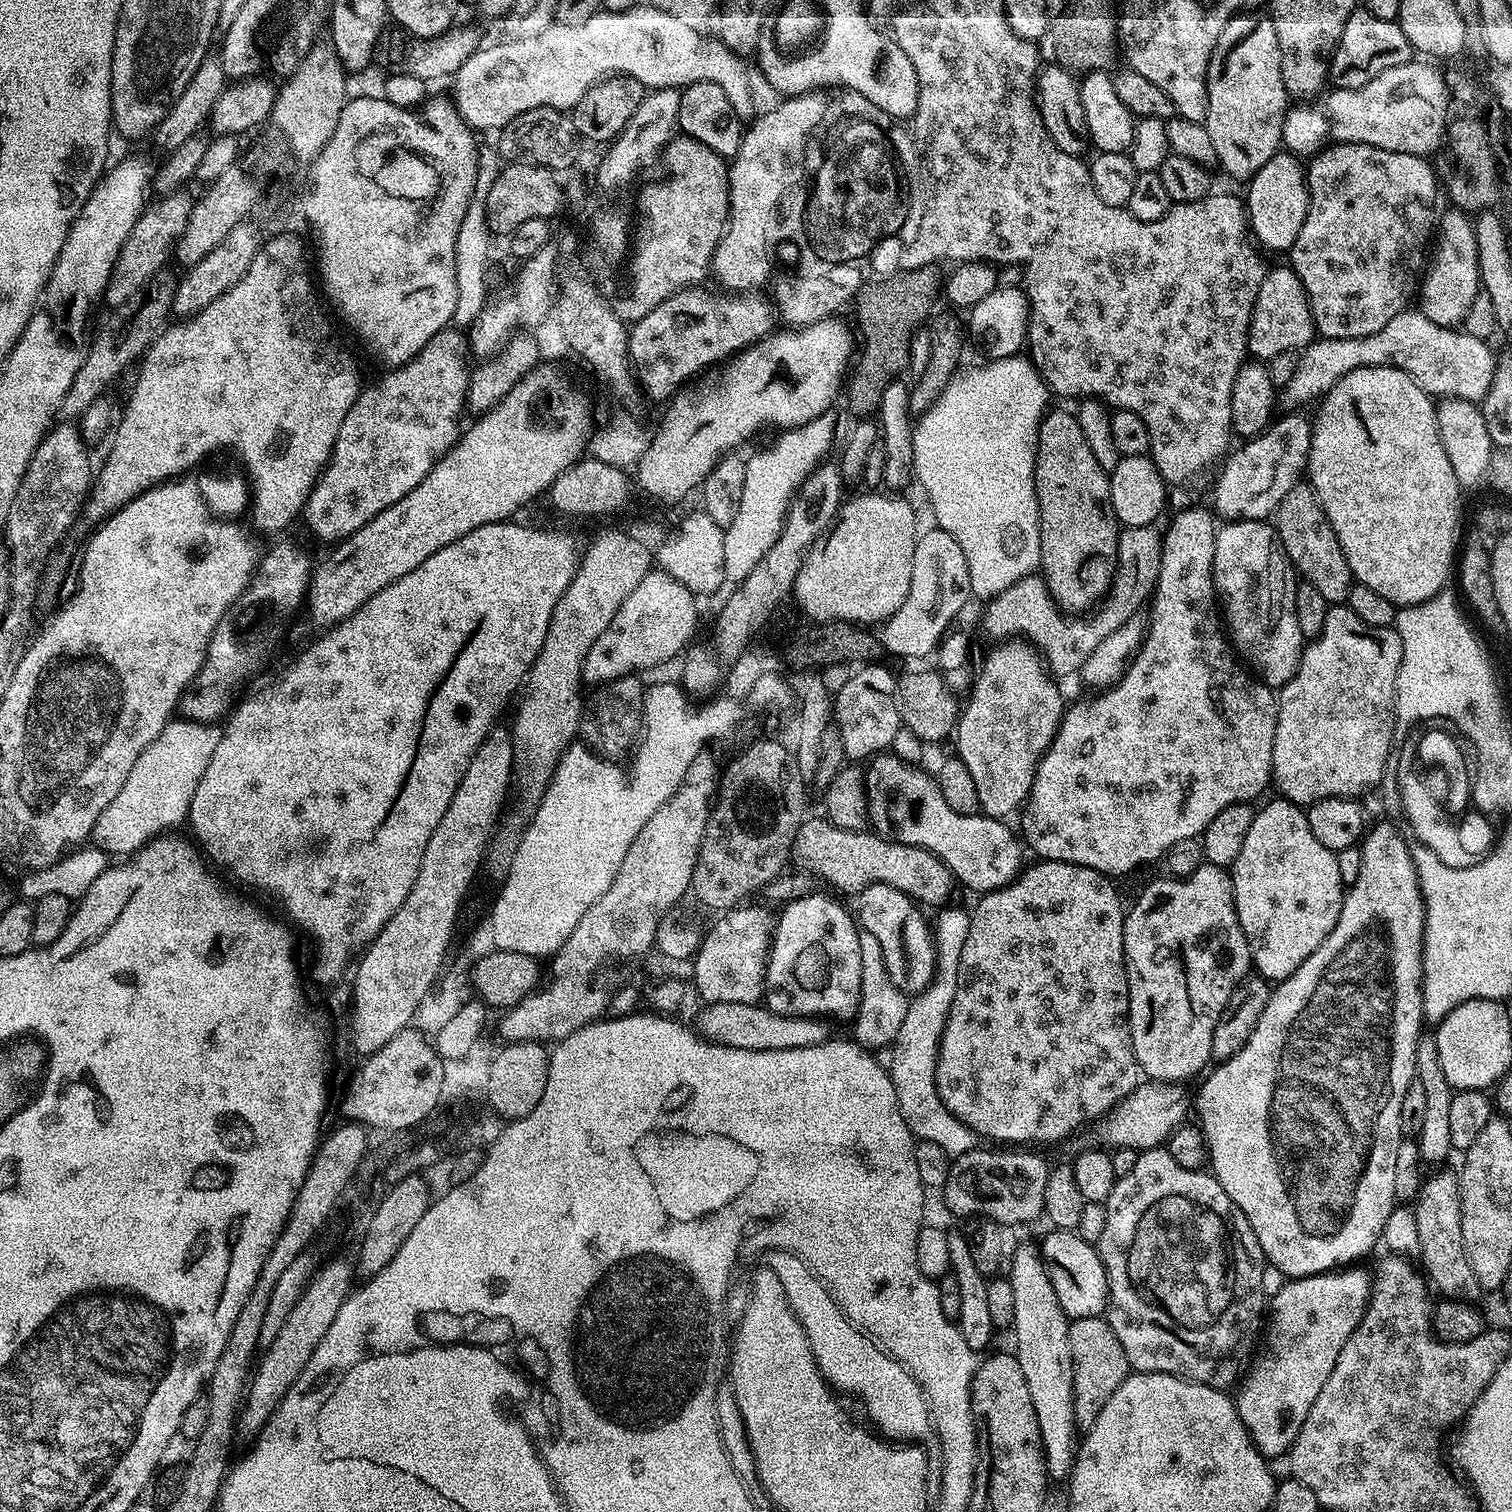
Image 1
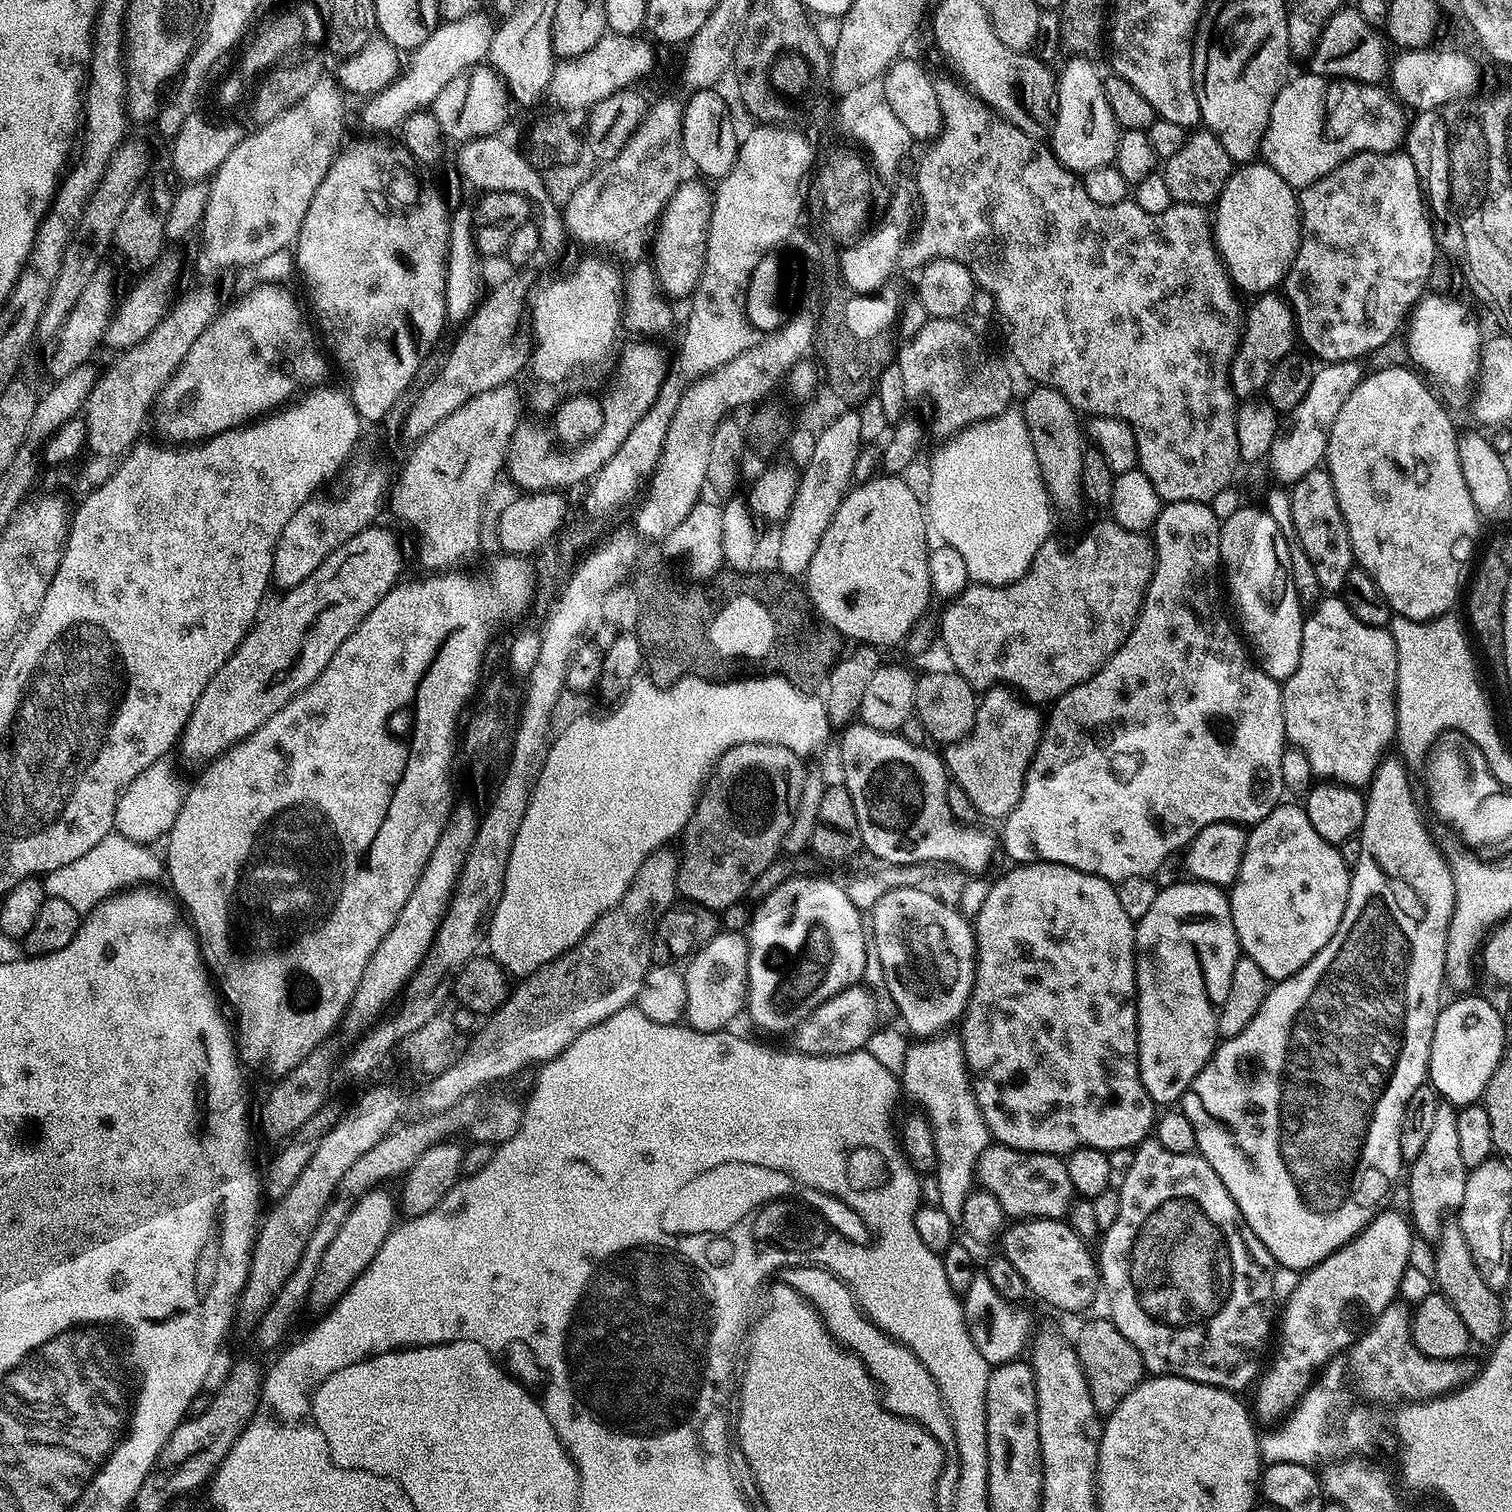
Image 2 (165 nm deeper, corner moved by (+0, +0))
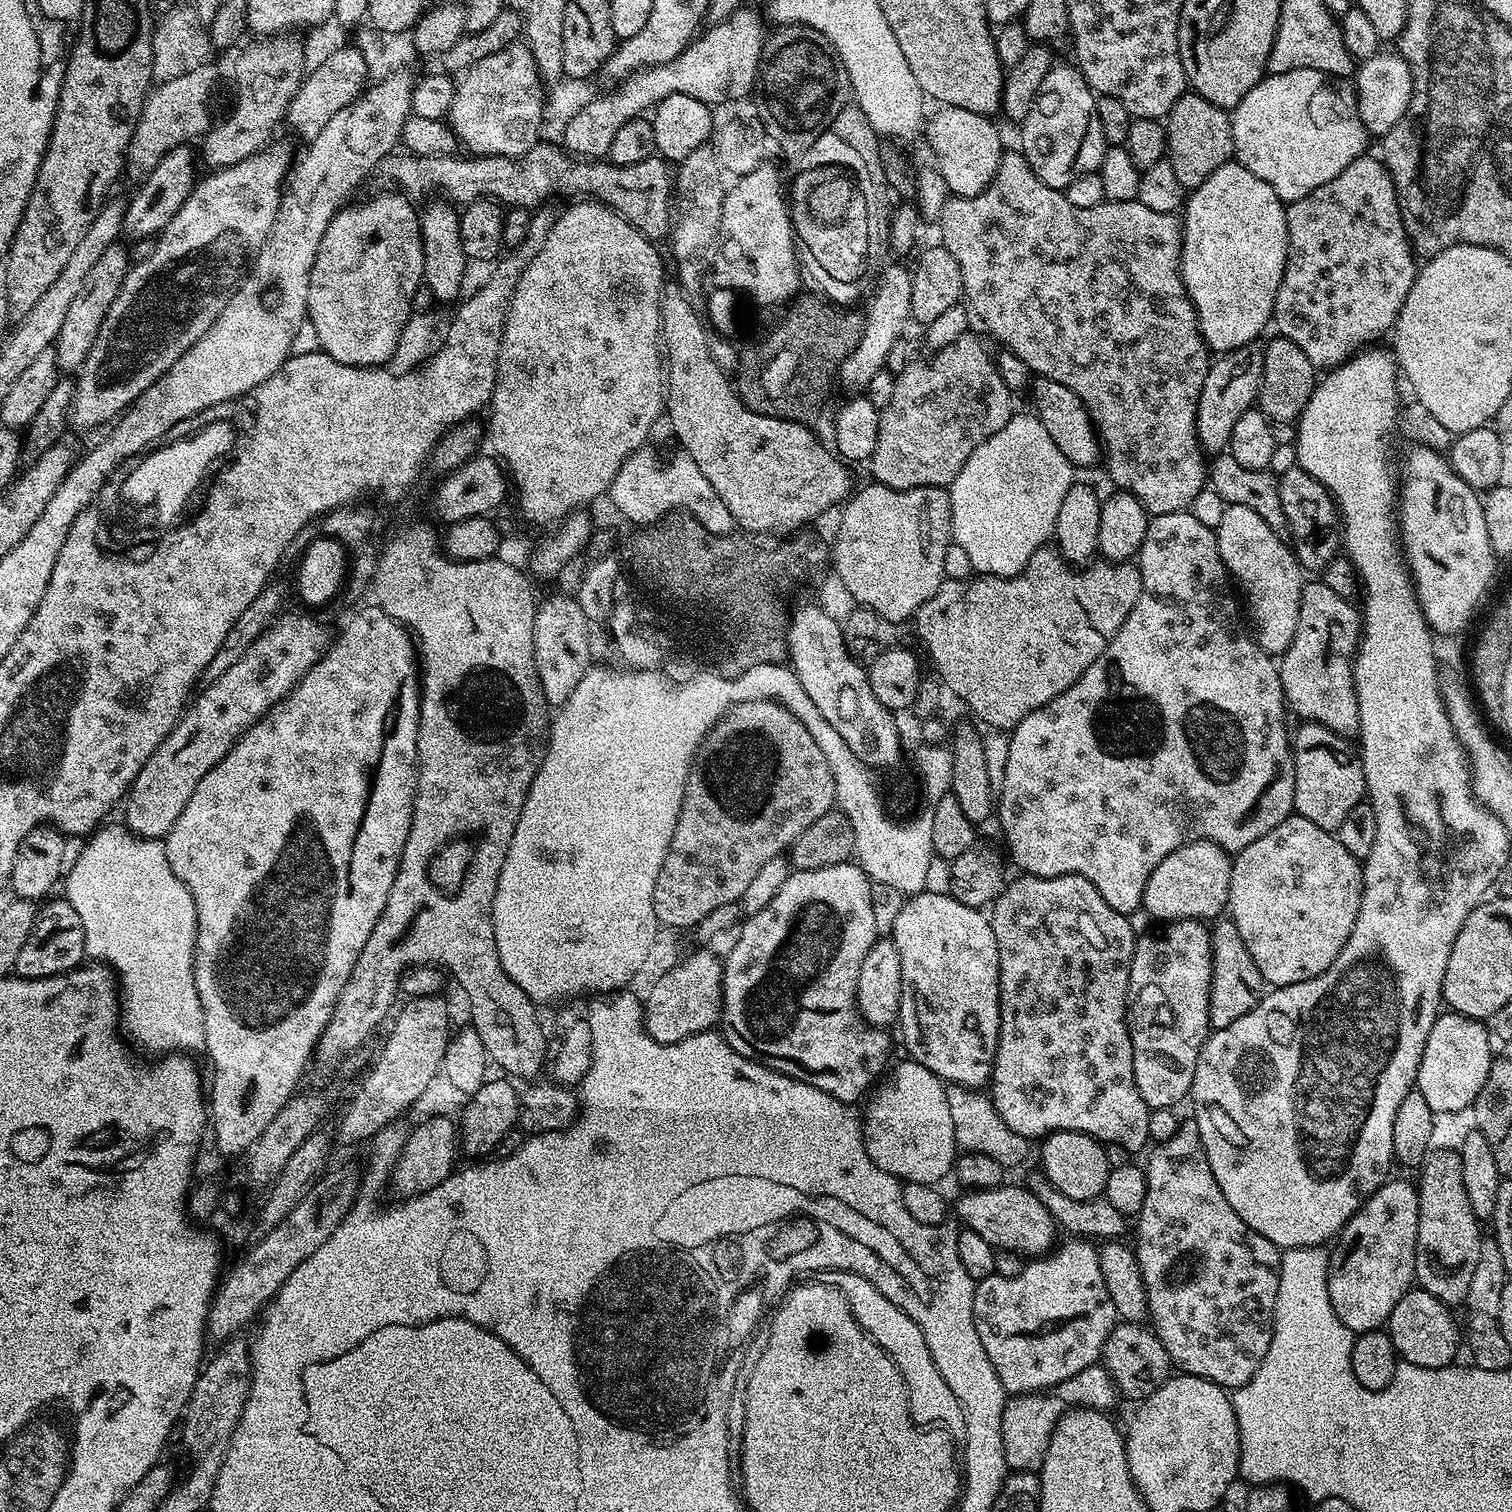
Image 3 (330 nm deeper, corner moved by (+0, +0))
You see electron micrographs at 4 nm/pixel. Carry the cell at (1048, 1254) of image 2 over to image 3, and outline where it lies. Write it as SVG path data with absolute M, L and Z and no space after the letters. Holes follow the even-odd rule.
M1011 1182L998 1188L968 1190L960 1201L955 1201L954 1212L960 1215L960 1224L982 1234L992 1247L1005 1252L1019 1252L1025 1258L1040 1258L1053 1247L1058 1225L1050 1210L1027 1187L1015 1188Z

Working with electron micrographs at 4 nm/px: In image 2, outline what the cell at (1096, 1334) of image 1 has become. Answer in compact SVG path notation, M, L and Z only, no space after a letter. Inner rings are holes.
M1103 1319L1086 1321L1076 1332L1074 1347L1096 1411L1107 1414L1118 1406L1118 1402L1122 1402L1122 1398L1126 1398L1126 1394L1130 1394L1130 1390L1139 1386L1141 1380L1145 1379L1146 1369L1142 1354L1138 1354L1138 1350L1126 1342L1122 1330L1118 1330L1111 1319Z

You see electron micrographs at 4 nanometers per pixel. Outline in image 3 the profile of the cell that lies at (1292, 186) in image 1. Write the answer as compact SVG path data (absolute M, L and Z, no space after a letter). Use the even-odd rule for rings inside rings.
M1229 162L1218 170L1214 170L1214 174L1210 174L1210 178L1206 182L1202 182L1202 186L1191 189L1190 195L1187 197L1182 209L1184 245L1180 255L1180 277L1185 290L1188 291L1188 297L1192 300L1196 317L1200 322L1200 333L1204 335L1204 342L1213 353L1223 354L1238 350L1242 346L1253 343L1257 339L1256 335L1267 324L1269 327L1274 302L1278 294L1278 286L1282 282L1282 274L1288 261L1288 227L1286 226L1286 214L1284 213L1285 207L1285 201L1280 200L1278 194L1274 194L1274 190L1266 182L1262 182L1262 178L1250 174L1250 170L1243 168L1239 162Z

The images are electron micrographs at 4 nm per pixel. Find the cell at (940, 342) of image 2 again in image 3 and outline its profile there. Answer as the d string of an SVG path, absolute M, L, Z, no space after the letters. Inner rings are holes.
M965 334L950 346L935 349L928 361L913 359L912 363L896 377L894 395L890 406L880 409L878 442L870 461L871 479L887 488L910 490L911 488L944 488L951 485L953 478L966 466L966 458L986 442L998 430L1010 422L1014 415L1012 400L1014 393L1002 382L998 374L993 353L984 349L984 344L973 334Z

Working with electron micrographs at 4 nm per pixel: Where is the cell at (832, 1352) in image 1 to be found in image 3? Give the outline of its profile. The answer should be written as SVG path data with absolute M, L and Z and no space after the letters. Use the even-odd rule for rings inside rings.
M830 1268L819 1273L818 1280L840 1291L842 1298L850 1302L850 1310L858 1326L862 1326L864 1333L874 1338L874 1342L878 1342L878 1346L882 1346L882 1350L896 1363L908 1387L912 1421L921 1426L944 1428L954 1440L964 1439L964 1411L958 1398L954 1398L954 1390L946 1386L946 1378L942 1378L938 1366L934 1366L930 1346L926 1346L926 1338L922 1338L918 1322L914 1322L906 1310L898 1310L898 1306L894 1306L894 1302L890 1302L890 1298L886 1298L886 1294L882 1294L874 1282L862 1278L862 1274Z

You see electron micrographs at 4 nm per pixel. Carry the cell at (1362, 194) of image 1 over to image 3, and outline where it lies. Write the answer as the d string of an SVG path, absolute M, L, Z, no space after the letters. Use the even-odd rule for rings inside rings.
M1371 154L1359 156L1354 162L1350 162L1350 166L1346 166L1346 170L1342 170L1342 174L1338 174L1338 178L1330 178L1330 182L1326 182L1326 186L1318 186L1318 190L1310 190L1310 194L1306 194L1306 198L1291 201L1285 207L1284 213L1288 227L1288 261L1284 267L1282 282L1278 286L1278 294L1272 311L1274 328L1276 324L1275 331L1290 342L1294 342L1294 346L1298 346L1298 350L1302 350L1302 354L1306 354L1306 358L1310 358L1310 362L1316 369L1331 370L1349 360L1351 356L1357 355L1356 347L1359 344L1368 344L1371 340L1378 339L1383 332L1388 334L1393 331L1398 314L1406 302L1406 294L1410 294L1410 286L1414 286L1416 281L1418 257L1412 250L1412 243L1409 242L1406 234L1406 226L1402 222L1394 182L1384 166L1383 159L1376 157L1375 160Z

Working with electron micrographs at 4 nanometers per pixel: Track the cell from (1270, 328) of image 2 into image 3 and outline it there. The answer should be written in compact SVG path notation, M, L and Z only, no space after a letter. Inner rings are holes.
M1253 342L1233 352L1217 355L1209 363L1206 382L1202 386L1196 411L1196 437L1199 438L1205 453L1223 453L1230 442L1230 434L1234 434L1234 425L1238 423L1238 418L1242 418L1242 414L1249 412L1257 403L1263 361L1263 347Z

